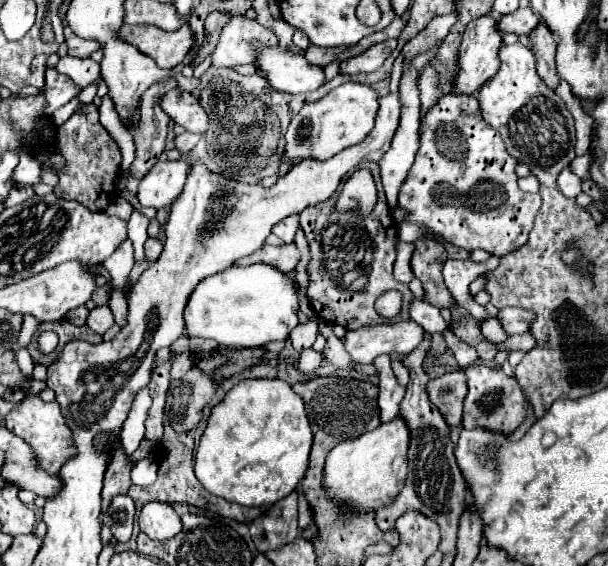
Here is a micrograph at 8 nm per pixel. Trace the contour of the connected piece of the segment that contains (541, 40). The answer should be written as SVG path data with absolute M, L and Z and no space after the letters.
M540 20L540 24L528 34L530 36L530 42L532 42L532 52L534 52L534 58L536 58L536 68L538 68L538 74L540 78L550 86L554 88L558 84L558 74L556 74L556 38L554 34L550 32L550 28Z

